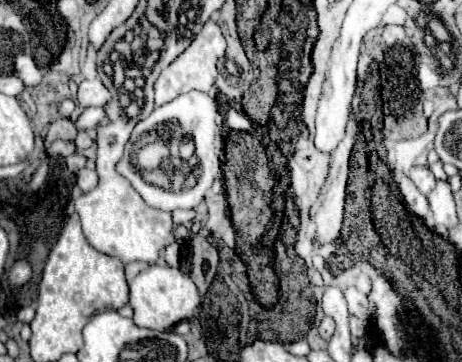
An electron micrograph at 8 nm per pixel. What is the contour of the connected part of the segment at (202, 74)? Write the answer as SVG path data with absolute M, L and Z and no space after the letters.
M209 19L201 33L193 39L193 43L167 67L161 71L159 79L155 81L155 105L165 105L171 99L175 99L181 93L189 93L193 89L197 91L209 91L217 79L217 61L225 57L227 41L221 33L221 27Z

